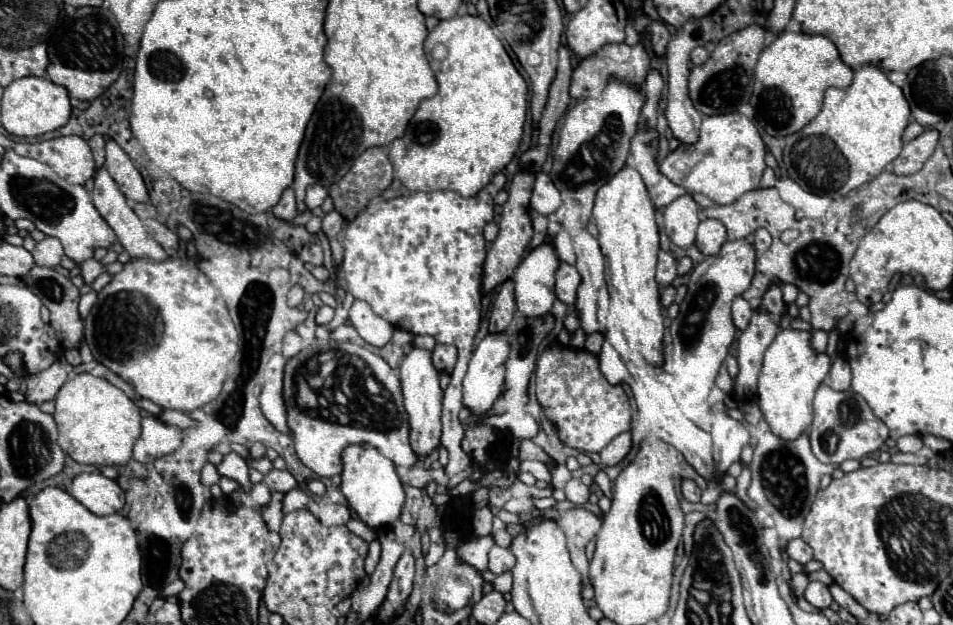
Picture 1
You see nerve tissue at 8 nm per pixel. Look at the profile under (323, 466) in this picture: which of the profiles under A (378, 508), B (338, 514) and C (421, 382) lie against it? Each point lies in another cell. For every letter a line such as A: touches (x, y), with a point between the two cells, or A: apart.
A: touches (367, 445)
B: apart
C: touches (407, 416)

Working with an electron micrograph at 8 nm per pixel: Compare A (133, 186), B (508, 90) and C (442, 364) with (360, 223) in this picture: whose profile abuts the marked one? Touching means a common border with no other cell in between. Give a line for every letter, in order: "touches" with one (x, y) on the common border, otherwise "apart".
A: apart
B: touches (455, 190)
C: touches (456, 353)

